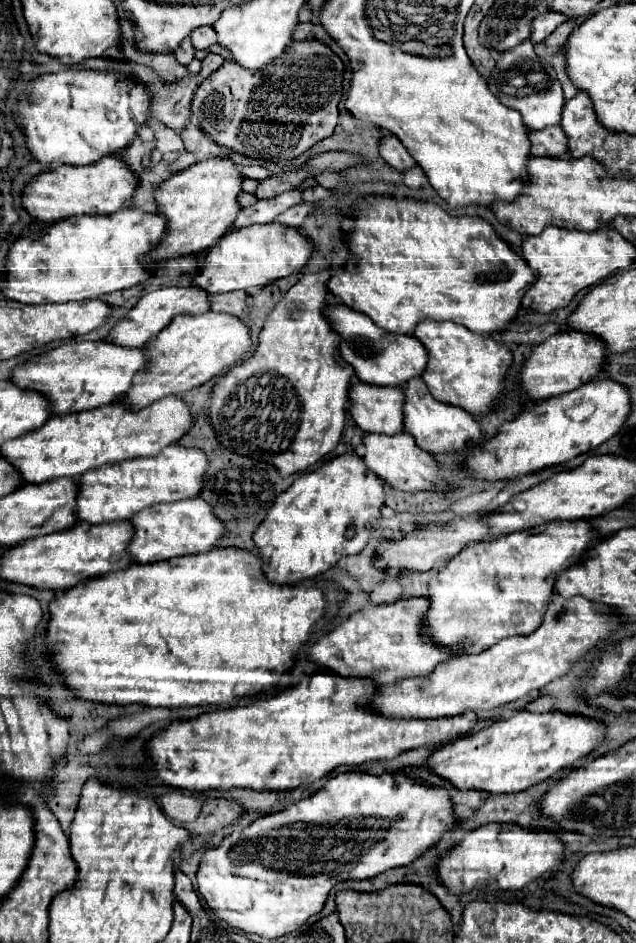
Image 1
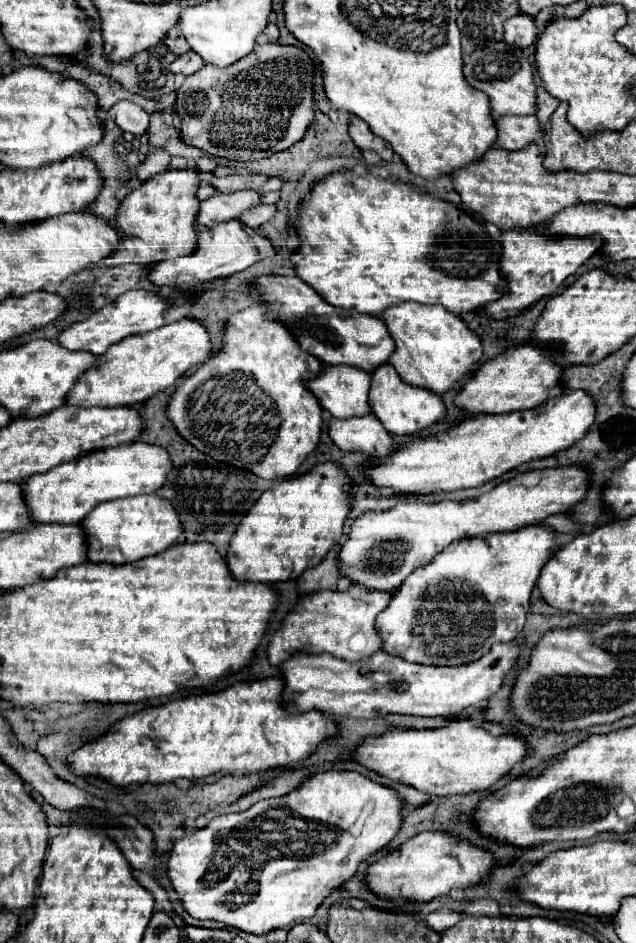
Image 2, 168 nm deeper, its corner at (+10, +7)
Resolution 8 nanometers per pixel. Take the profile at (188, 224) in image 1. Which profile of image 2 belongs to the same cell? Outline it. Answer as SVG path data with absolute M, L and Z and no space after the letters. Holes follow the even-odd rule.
M195 168L189 170L165 170L147 178L137 190L133 190L119 206L115 220L111 222L119 230L117 250L103 258L103 266L115 268L123 264L155 264L167 258L191 254L197 246L195 220L199 200L195 198L199 176Z

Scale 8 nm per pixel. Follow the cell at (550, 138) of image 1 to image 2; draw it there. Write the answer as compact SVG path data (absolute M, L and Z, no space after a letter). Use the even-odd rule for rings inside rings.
M503 116L495 118L497 146L503 150L519 150L537 140L543 132L535 116Z

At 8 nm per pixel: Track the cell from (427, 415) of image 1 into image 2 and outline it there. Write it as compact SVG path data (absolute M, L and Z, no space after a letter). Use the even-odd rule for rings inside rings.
M391 364L379 366L379 370L371 374L369 402L371 402L371 414L375 414L383 422L385 430L401 436L413 434L415 430L423 430L445 416L445 404L441 396L403 382Z

